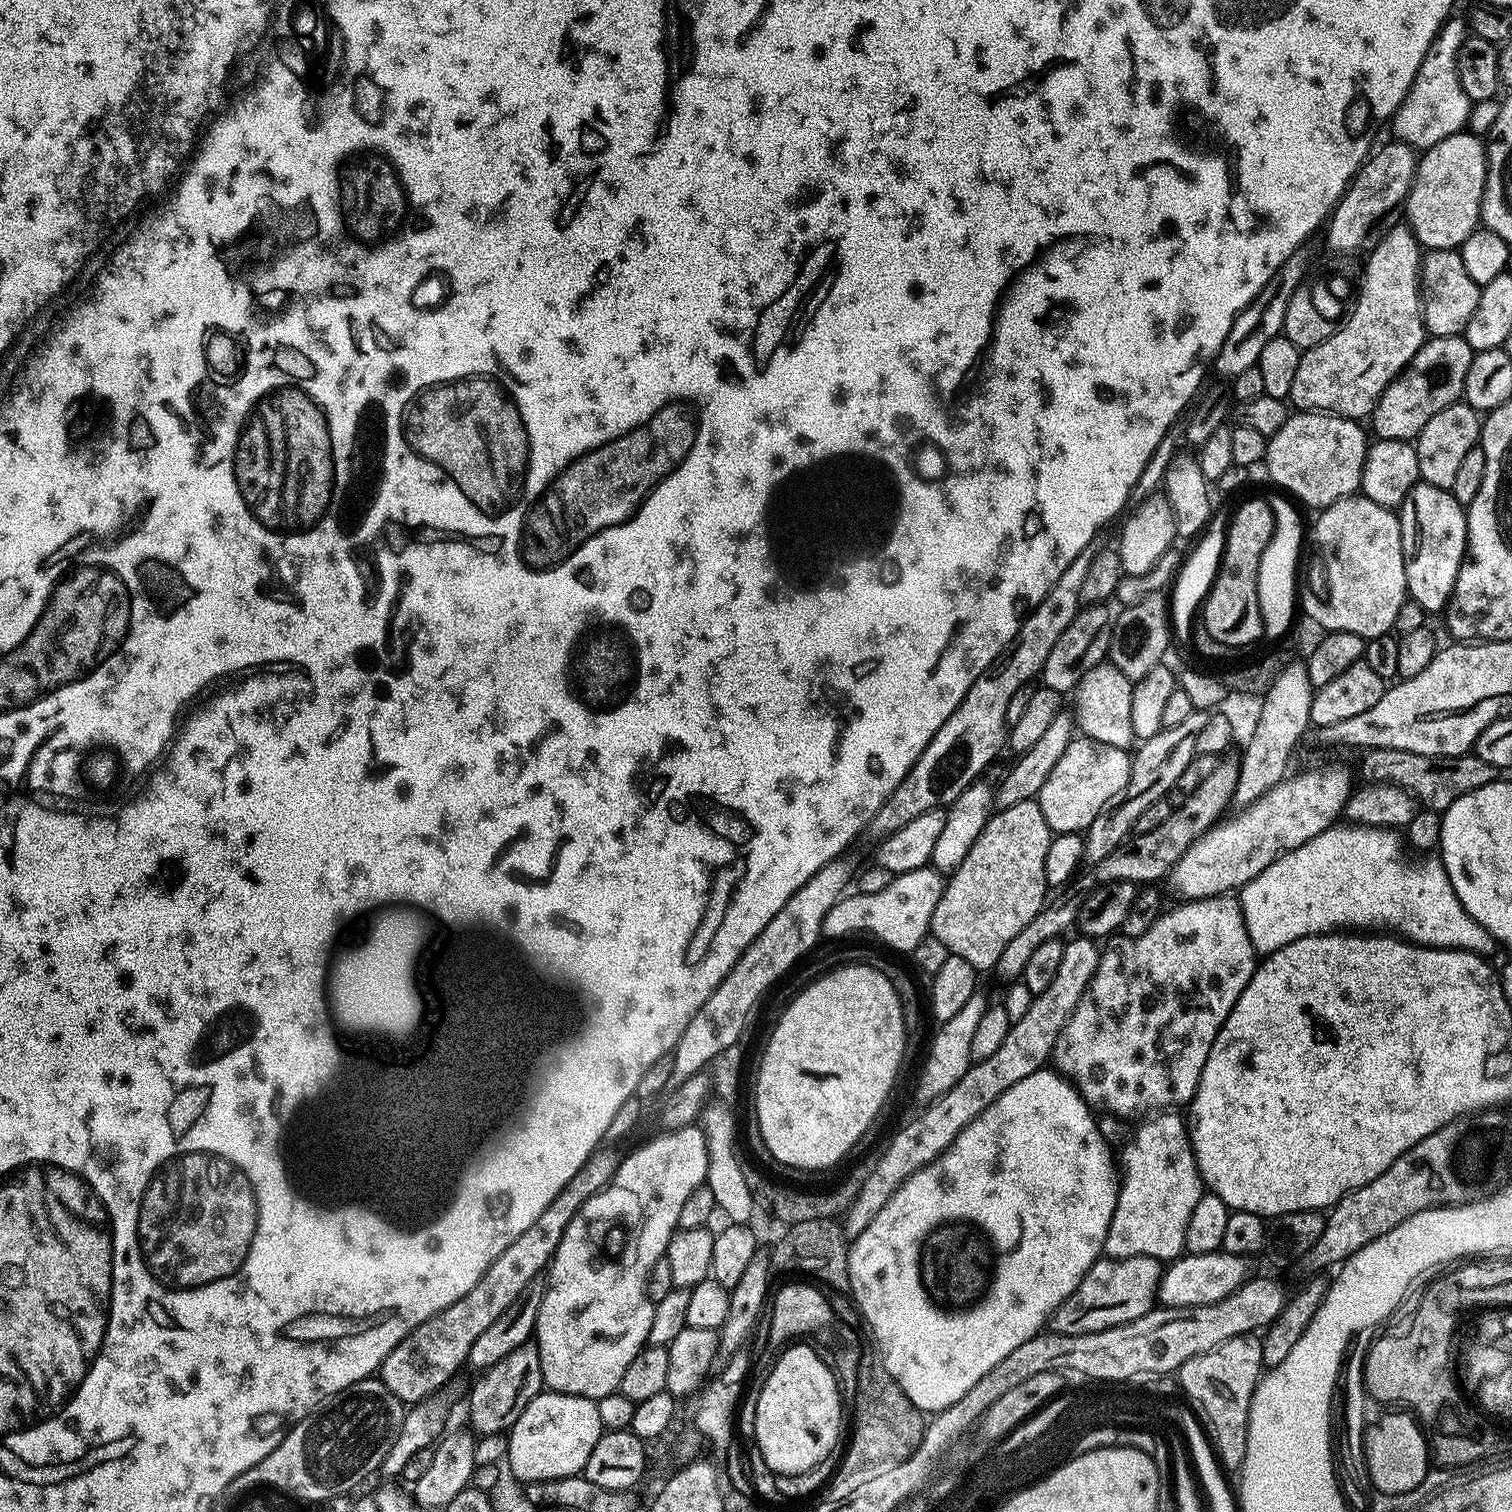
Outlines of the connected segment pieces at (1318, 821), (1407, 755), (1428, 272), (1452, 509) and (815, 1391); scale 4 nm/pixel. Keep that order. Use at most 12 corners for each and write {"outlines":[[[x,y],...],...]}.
{"outlines":[[[1351,770],[1277,782],[1172,867],[1185,901],[1239,890],[1333,827]],[[1385,751],[1385,781],[1443,814],[1492,784],[1498,770],[1474,754]],[[1459,251],[1420,261],[1420,311],[1429,337],[1459,336],[1481,285]],[[1418,482],[1398,509],[1408,596],[1443,613],[1465,505]],[[811,1351],[779,1353],[754,1441],[782,1476],[840,1440],[840,1388]]]}

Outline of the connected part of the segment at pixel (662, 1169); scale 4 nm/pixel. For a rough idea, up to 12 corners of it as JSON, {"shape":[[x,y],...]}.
{"shape":[[696,1126],[616,1165],[634,1216],[580,1220],[534,1342],[551,1391],[600,1401],[649,1343],[648,1271],[707,1179]]}

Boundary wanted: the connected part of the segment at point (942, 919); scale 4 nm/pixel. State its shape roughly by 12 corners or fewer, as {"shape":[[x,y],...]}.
{"shape":[[1039,799],[993,811],[947,877],[930,932],[995,969],[1044,909]]}

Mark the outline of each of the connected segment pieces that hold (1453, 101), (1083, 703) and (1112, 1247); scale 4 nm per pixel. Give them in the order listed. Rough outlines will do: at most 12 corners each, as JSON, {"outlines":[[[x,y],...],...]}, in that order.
{"outlines":[[[1463,17],[1445,20],[1390,122],[1427,150],[1467,125]],[[1110,662],[1076,684],[1074,724],[1125,750],[1133,681]],[[1185,1121],[1124,1152],[1109,1257],[1171,1262],[1202,1181]]]}

